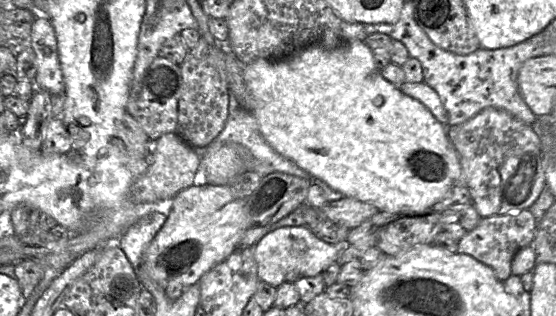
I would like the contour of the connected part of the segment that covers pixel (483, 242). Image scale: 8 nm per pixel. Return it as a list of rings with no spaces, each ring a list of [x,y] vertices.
[[[529,210],[481,218],[478,225],[459,242],[458,252],[467,254],[490,267],[500,281],[508,279],[516,253],[530,246],[535,238],[537,221]]]

